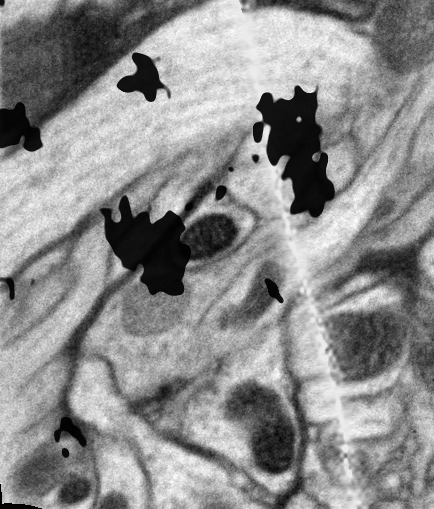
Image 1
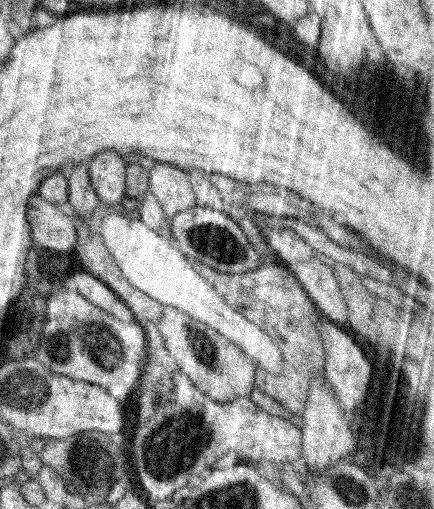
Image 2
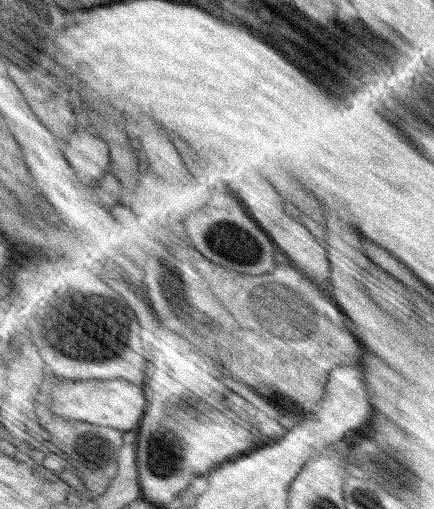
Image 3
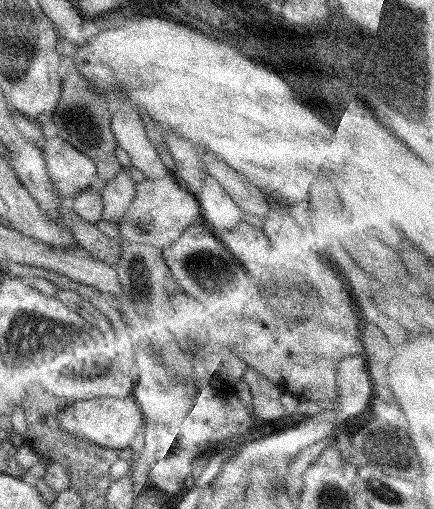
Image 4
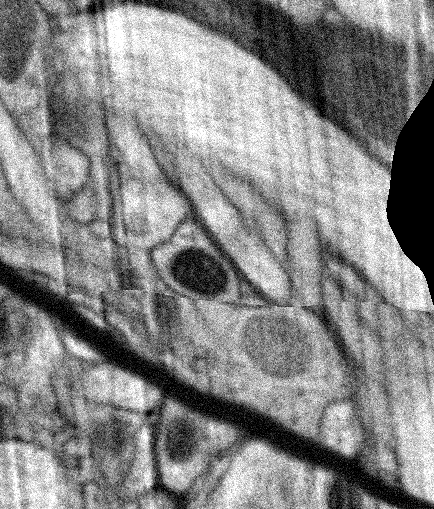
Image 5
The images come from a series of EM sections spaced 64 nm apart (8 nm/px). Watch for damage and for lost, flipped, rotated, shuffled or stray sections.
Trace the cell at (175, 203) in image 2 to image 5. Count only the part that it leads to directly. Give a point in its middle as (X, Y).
(141, 217)

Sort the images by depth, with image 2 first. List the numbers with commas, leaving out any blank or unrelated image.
2, 1, 3, 5, 4

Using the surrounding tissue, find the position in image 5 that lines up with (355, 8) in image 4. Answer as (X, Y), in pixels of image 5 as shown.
(351, 0)

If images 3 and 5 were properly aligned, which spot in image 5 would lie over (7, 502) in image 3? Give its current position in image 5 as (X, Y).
(25, 490)

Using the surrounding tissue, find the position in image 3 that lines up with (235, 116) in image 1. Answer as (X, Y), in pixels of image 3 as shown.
(189, 134)

